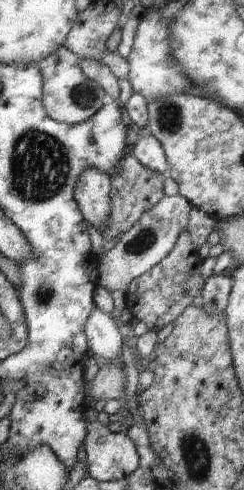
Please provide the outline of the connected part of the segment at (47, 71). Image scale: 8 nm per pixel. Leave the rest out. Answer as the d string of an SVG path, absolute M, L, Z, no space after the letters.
M62 46L37 63L43 81L44 111L54 121L68 125L79 124L90 119L104 105L114 101L113 97L103 90L103 87L84 75L80 69L80 60L66 46Z

